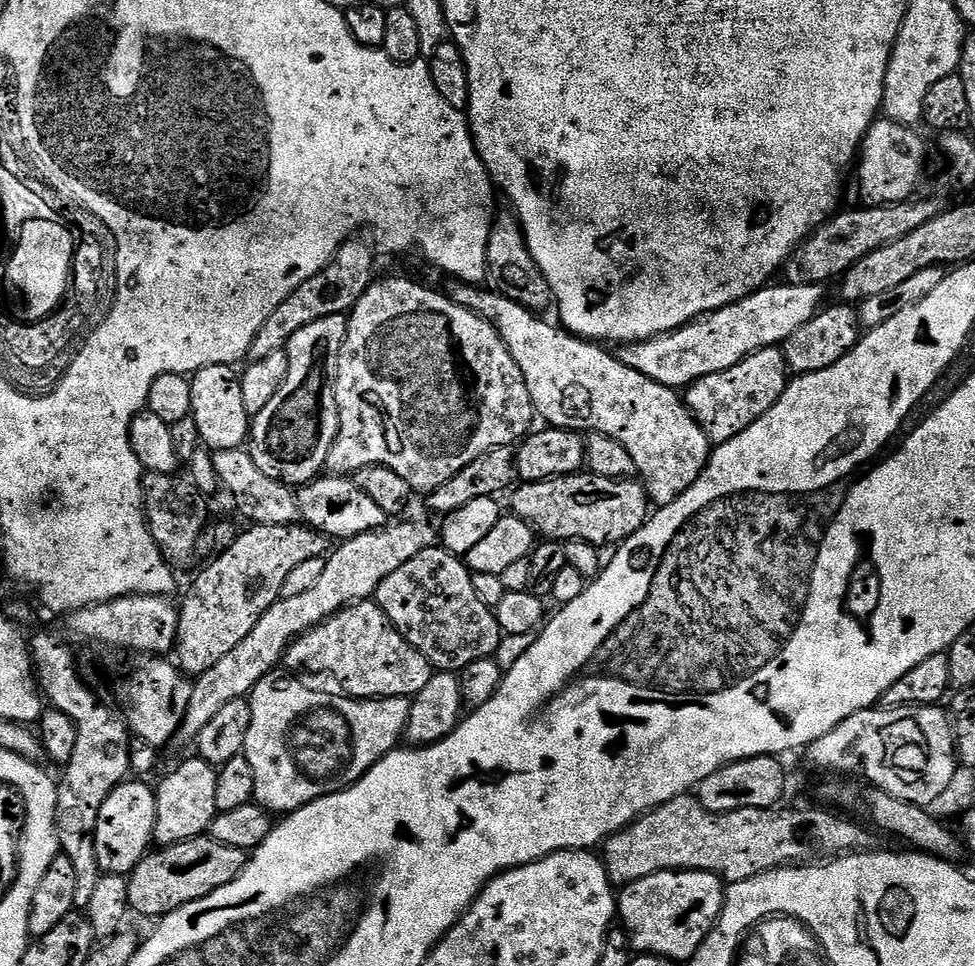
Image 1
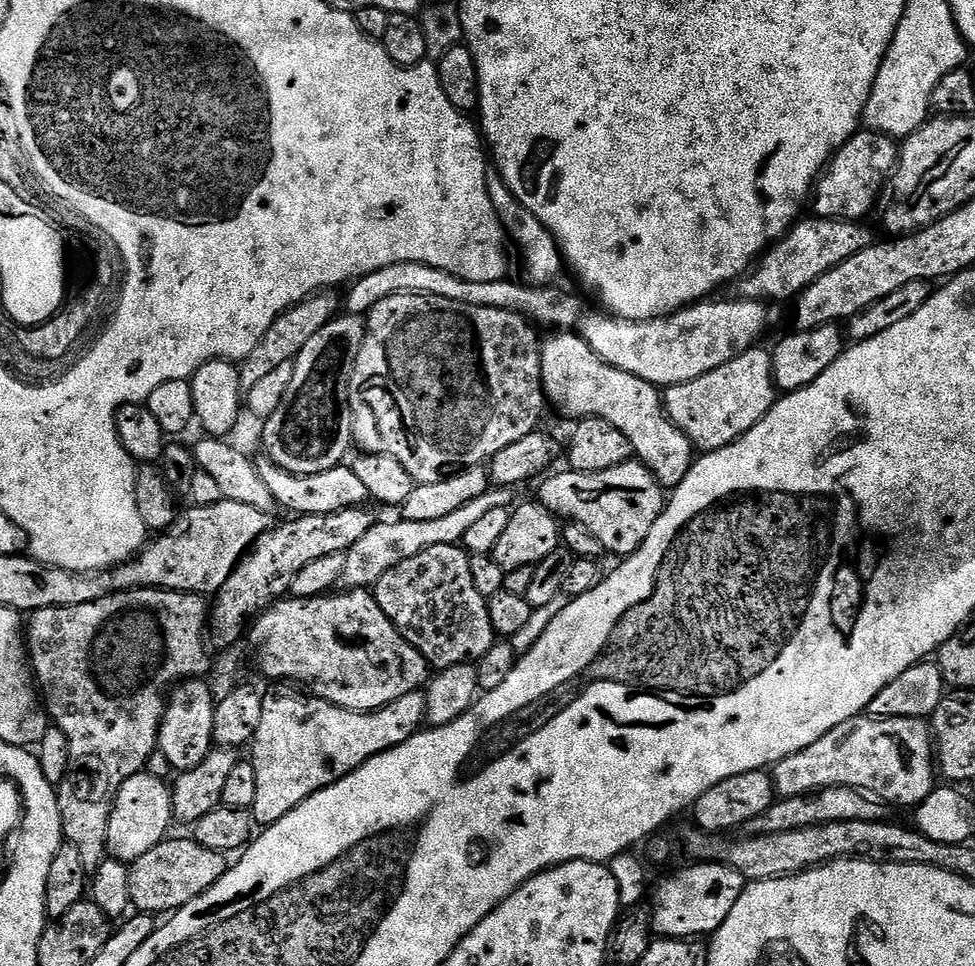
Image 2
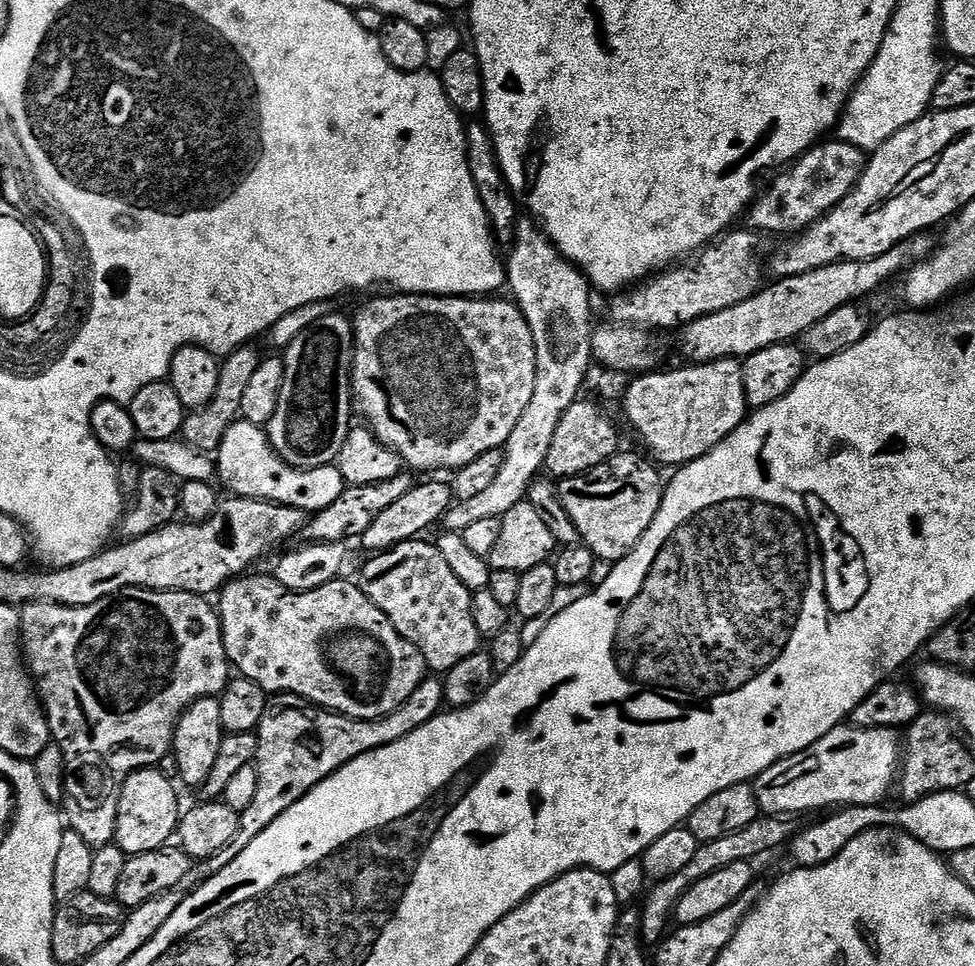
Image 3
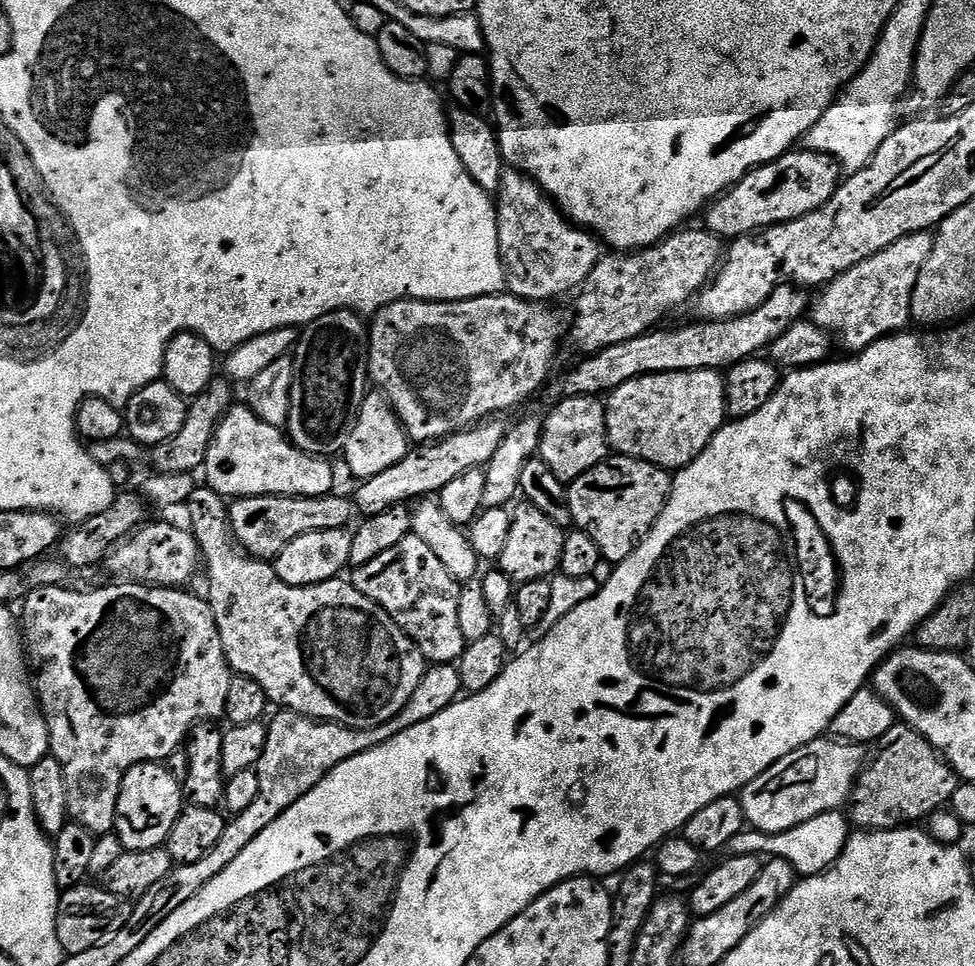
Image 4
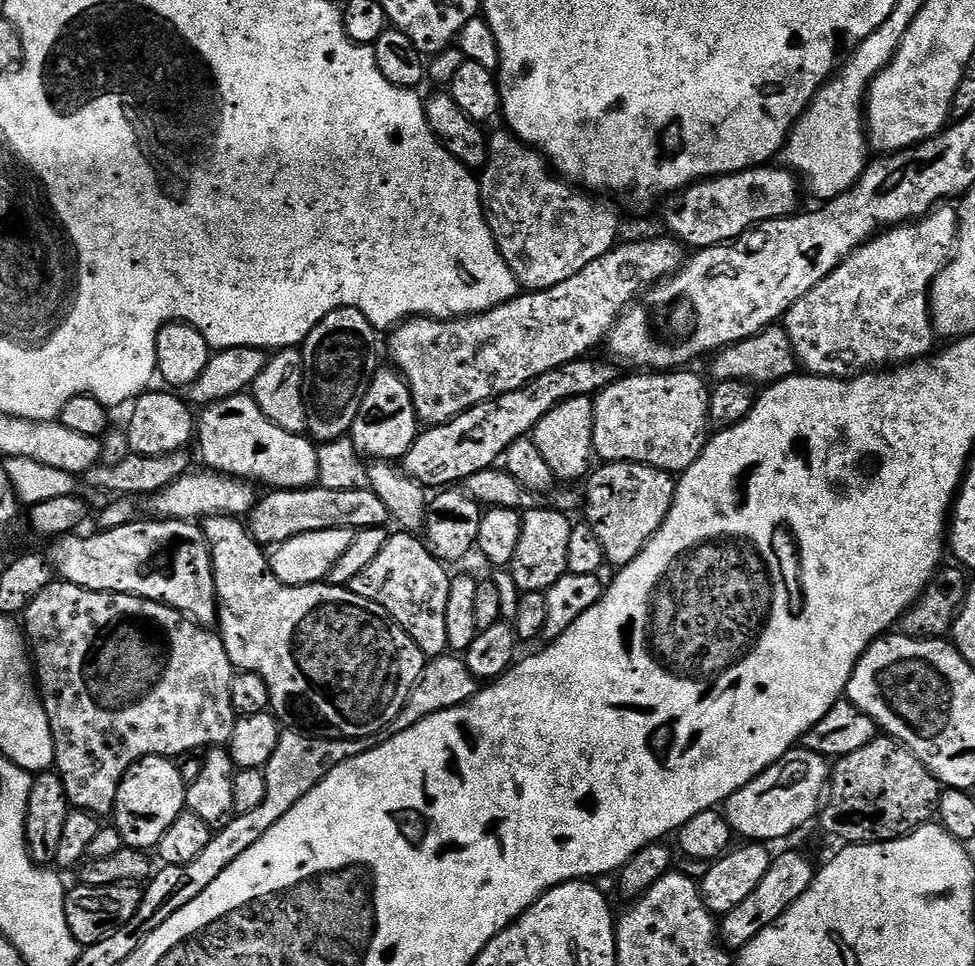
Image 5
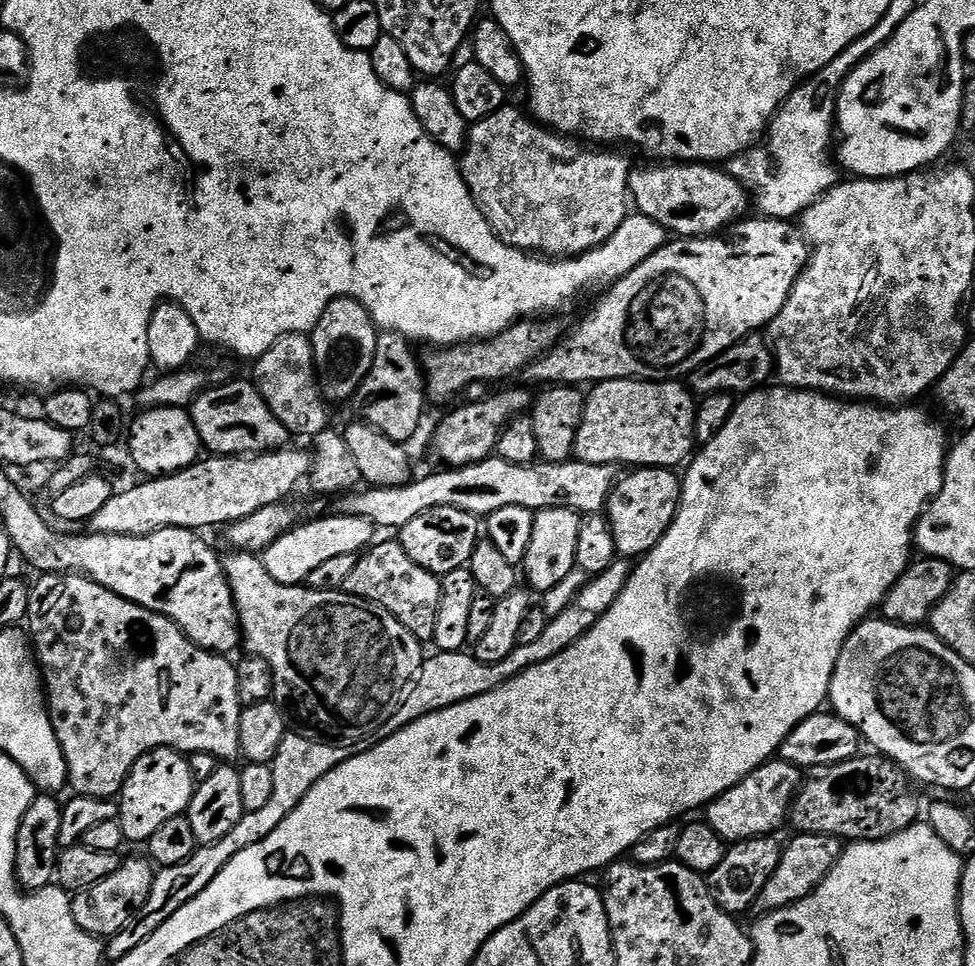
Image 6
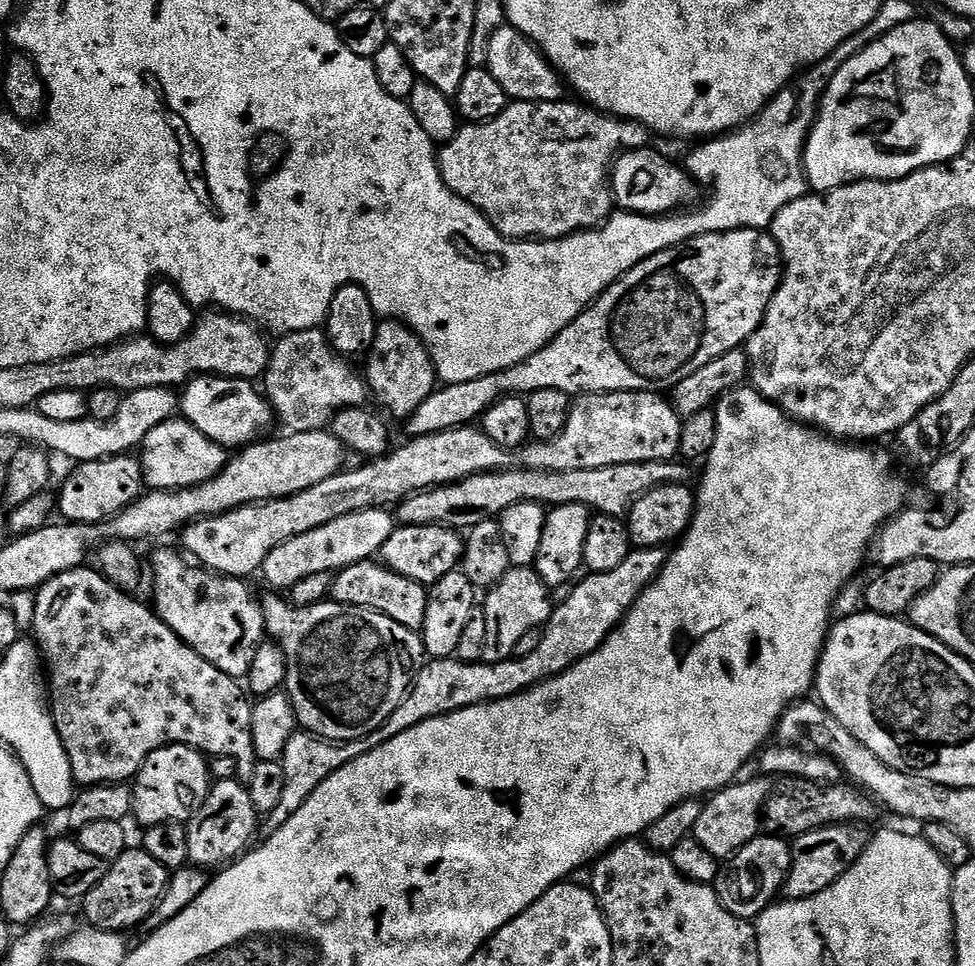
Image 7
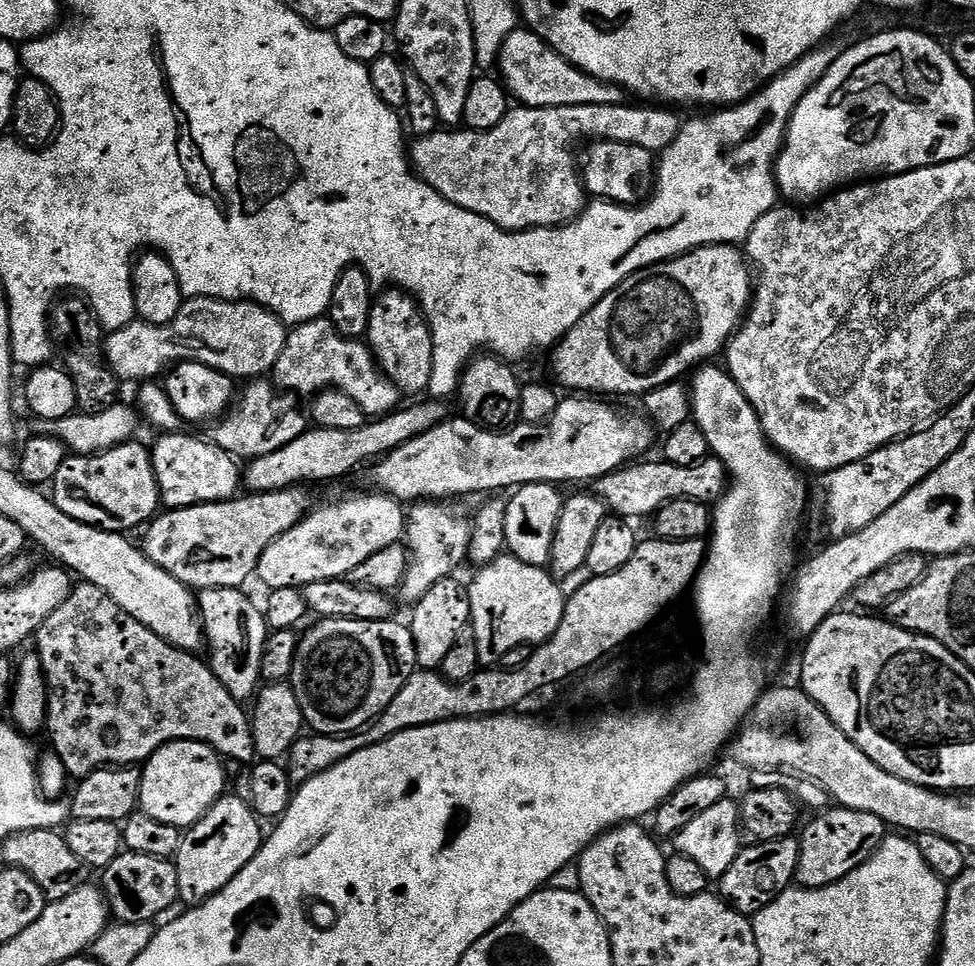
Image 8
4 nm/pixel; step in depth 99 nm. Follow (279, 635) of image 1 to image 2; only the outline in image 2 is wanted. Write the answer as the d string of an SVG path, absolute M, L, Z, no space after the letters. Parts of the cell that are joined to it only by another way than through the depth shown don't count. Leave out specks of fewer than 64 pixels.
M504 486L486 491L478 498L474 498L474 502L466 502L466 506L454 510L454 514L446 514L446 518L438 518L431 522L410 522L400 518L394 524L373 523L372 528L366 530L366 535L348 549L344 557L340 584L348 590L368 590L375 586L378 578L382 578L382 574L386 574L386 570L398 566L398 562L406 562L406 558L414 558L414 554L422 554L422 550L430 550L430 546L459 545L464 539L466 530L470 530L474 522L486 518L490 510L508 508L513 503L508 492L511 491Z

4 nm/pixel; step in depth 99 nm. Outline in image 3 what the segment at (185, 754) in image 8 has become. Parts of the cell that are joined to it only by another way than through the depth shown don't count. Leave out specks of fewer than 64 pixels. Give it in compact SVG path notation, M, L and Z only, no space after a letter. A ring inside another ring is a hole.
M159 767L137 768L126 778L118 802L116 845L129 856L146 854L165 847L176 835L182 807L176 801L177 785L160 773ZM169 839L169 840L168 840Z

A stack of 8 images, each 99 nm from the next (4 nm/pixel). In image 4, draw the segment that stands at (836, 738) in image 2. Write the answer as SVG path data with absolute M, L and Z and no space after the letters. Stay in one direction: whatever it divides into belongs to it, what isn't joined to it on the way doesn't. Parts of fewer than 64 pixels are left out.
M821 738L786 754L786 758L774 762L739 793L745 821L753 829L772 836L800 826L802 822L827 811L843 809L851 801L856 781L866 767L864 752L866 748L862 744Z

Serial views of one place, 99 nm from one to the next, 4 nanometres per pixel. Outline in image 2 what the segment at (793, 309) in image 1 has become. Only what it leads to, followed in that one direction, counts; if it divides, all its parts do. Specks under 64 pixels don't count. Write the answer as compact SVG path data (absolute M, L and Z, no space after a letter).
M758 300L696 302L656 320L624 320L604 312L581 315L576 332L608 365L663 390L690 382L710 370L718 370L747 348L753 347L768 324L768 312Z

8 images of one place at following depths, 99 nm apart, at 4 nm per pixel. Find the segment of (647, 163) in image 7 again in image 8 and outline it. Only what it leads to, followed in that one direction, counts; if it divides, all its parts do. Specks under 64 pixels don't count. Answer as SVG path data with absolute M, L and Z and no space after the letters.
M598 140L587 145L582 152L582 179L585 193L609 203L636 206L652 195L656 182L657 165L653 149L619 144L613 140Z

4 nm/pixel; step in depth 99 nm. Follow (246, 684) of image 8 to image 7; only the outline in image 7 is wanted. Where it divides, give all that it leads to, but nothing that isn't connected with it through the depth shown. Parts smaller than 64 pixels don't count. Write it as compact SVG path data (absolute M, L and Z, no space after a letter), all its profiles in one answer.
M160 548L152 556L151 603L156 615L210 666L218 666L227 676L247 677L258 646L266 640L261 601L252 597L243 579L210 572L177 552Z

